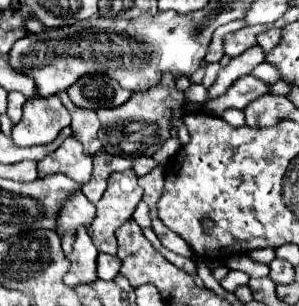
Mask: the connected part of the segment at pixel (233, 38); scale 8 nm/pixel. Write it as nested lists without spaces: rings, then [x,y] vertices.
[[[247,26],[243,30],[237,30],[225,38],[225,54],[239,56],[245,50],[257,46],[257,34],[265,32],[271,26]]]

